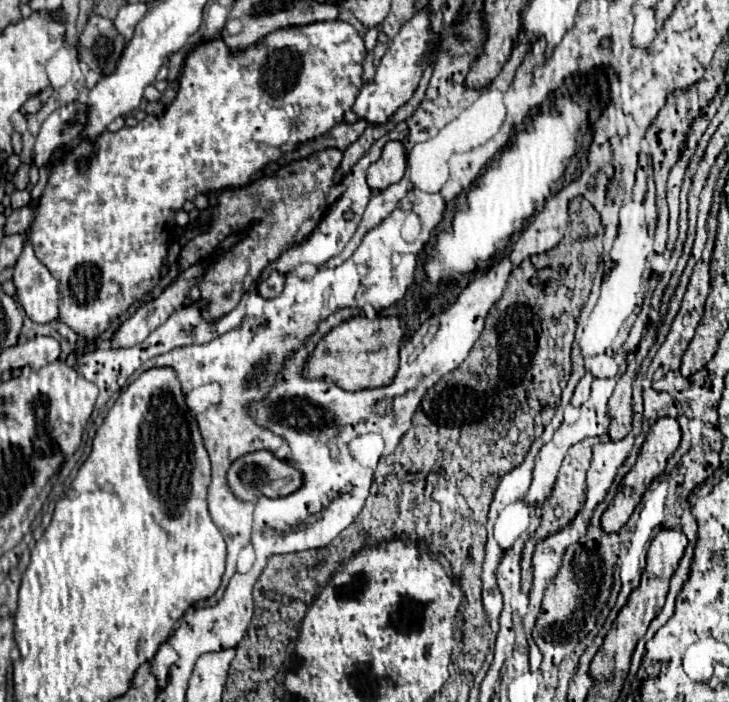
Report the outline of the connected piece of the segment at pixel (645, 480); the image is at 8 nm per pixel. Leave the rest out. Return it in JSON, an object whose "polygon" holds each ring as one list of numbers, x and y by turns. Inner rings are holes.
{"polygon":[[659,418,651,426,651,430,649,430,649,434,647,434,647,438,645,438,645,442,643,442,643,446,639,450,635,466,631,468,631,472,625,474,625,478,621,480,621,484,619,484,619,488,615,492,615,498,611,500,611,504,607,506,607,510,601,516,601,530,603,532,617,532,617,530,621,530,625,526,627,518,631,516,631,512,639,504,639,500,645,494,645,490,651,486,653,478,657,478,665,470,667,458,677,450,679,442,681,442,681,428,679,428,677,420,673,420,673,418]]}

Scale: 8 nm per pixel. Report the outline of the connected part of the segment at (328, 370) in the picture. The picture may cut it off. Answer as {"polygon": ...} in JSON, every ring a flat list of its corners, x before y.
{"polygon":[[353,316,319,340,305,362,303,378,329,378,351,392,389,384,391,376,395,376,395,368,399,368,401,338,403,324,399,318,377,316,375,320,369,320,365,316]]}

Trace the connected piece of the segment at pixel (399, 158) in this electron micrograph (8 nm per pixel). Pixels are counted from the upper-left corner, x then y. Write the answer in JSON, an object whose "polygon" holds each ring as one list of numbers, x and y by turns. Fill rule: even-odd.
{"polygon":[[391,140,383,146,381,158,369,166,367,184,371,190,383,190,403,178,407,168,407,152,399,140]]}

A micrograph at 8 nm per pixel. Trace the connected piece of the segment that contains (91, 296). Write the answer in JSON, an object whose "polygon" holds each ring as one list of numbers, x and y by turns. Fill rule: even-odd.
{"polygon":[[331,20,331,22,315,22,315,24,307,24,307,26,295,26,295,28,283,28,279,32,271,32,267,34,263,40,259,40,255,46,233,54,223,40,211,40,205,42,201,46,197,46,185,62,185,68,181,72,179,78,179,90,177,90,177,98,163,110,161,116,147,116,145,120,141,120,137,126,129,128,123,126,117,132,109,132,105,130,99,140,95,142,95,156,93,162,89,164,87,172,79,172,75,168,75,158,79,156,91,156,93,146,89,142,83,142,75,148,73,158,69,162,63,162,59,166,55,166,55,170,49,176,49,182,43,190,41,202,39,202,39,210,37,216,31,224,31,244,35,250,37,260,59,280,59,292,61,292,61,302,59,302,59,322,67,324,71,330,75,330,81,336,87,338,95,338,99,334,103,334,113,320,117,320,123,312,129,310,129,306,133,306,135,302,139,302,145,294,149,294,161,278,161,266,163,266,163,258,167,256,167,232,171,226,175,226,175,212,183,208,183,204,187,200,193,200,199,192,201,194,209,194,209,192,217,192,217,190,225,190,225,188,239,188,245,186,249,182,249,178,255,174,255,170,263,170,263,166,267,166,267,162,277,162,279,156,283,156,285,152,291,152,299,142,307,142,313,138,323,136,325,132,329,132,335,124,343,122,343,114,347,110,351,110,351,104,355,102,355,96,359,94,359,88,363,86,363,62,365,62,365,44,363,38,359,36,359,32,341,20]]}

